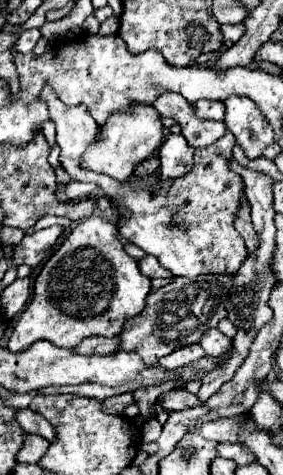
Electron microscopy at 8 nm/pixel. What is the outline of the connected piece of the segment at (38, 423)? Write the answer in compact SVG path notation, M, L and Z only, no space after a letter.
M30 408L18 410L18 424L22 424L22 428L24 428L28 434L40 434L40 436L44 436L48 442L54 442L54 440L56 440L56 430L54 430L54 426L52 426L44 416L40 416L38 412L32 412Z

